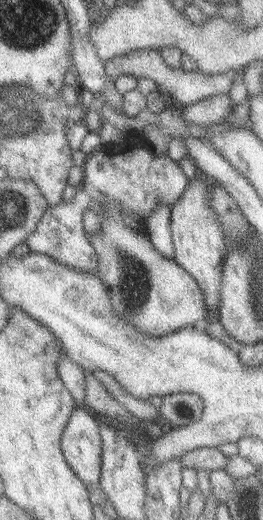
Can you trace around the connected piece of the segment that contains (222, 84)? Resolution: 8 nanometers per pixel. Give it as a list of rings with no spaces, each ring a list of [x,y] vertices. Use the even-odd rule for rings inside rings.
[[[156,49],[139,50],[111,58],[103,63],[103,69],[106,76],[112,82],[121,74],[128,74],[137,79],[147,78],[154,82],[157,87],[165,90],[180,106],[191,105],[214,95],[228,94],[227,92],[231,82],[236,75],[243,70],[243,68],[241,68],[241,70],[229,70],[224,74],[214,74],[212,76],[200,74],[196,70],[184,72],[180,66],[178,68],[168,68],[168,66],[163,63]]]

